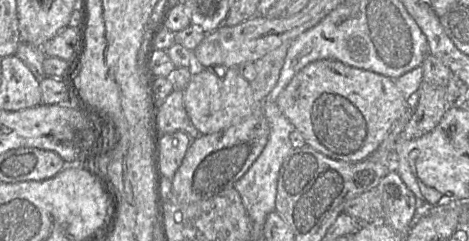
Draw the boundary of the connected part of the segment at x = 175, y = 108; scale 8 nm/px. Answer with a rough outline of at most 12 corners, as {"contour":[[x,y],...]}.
{"contour":[[174,89],[159,105],[160,135],[202,135],[191,122],[183,91]]}

